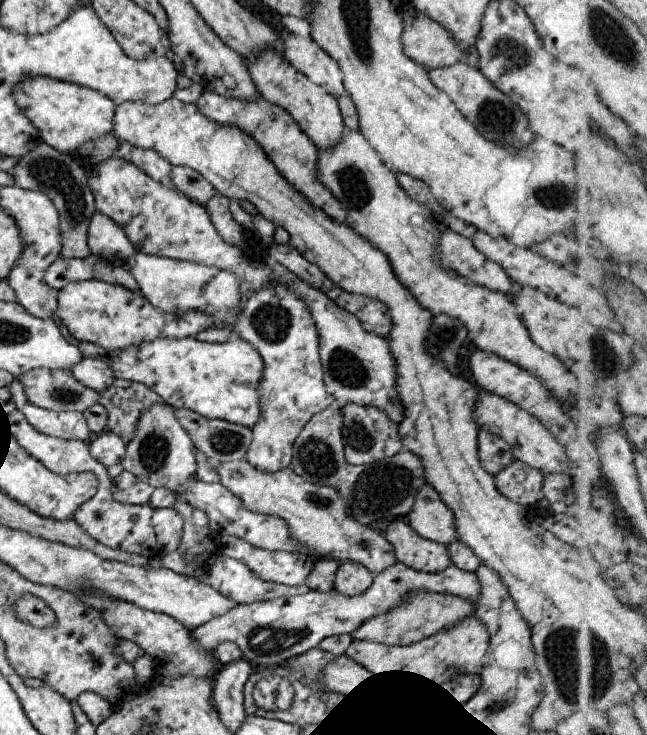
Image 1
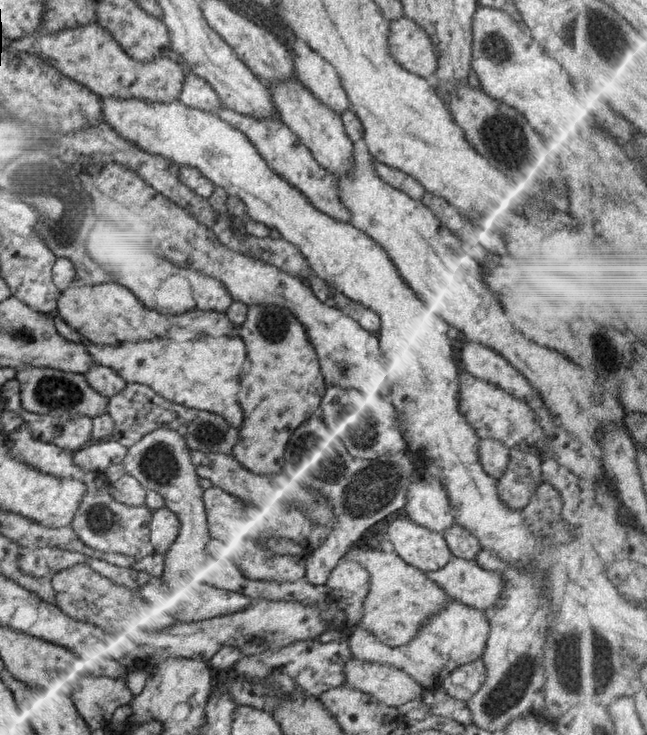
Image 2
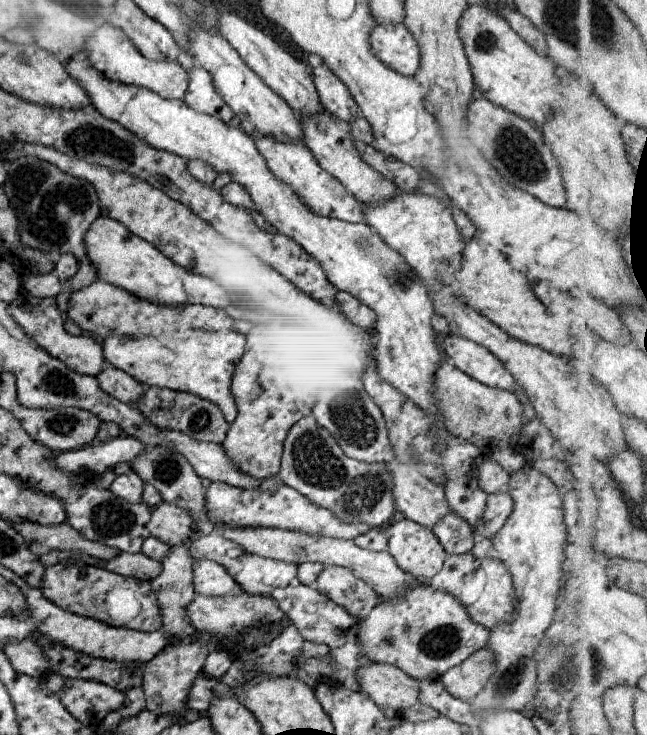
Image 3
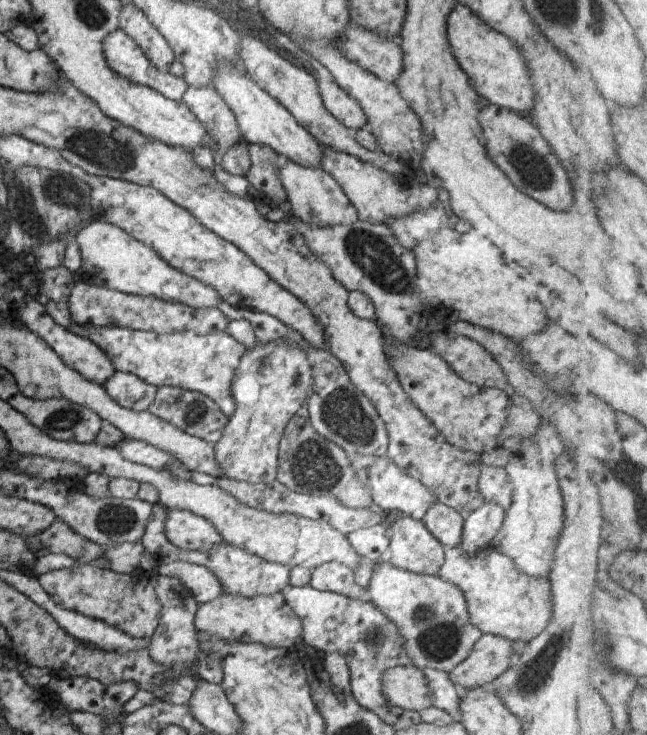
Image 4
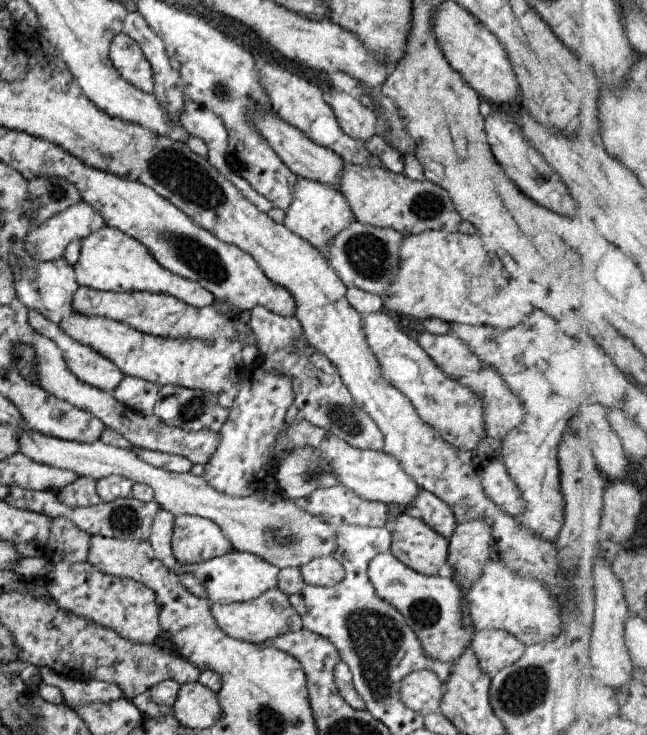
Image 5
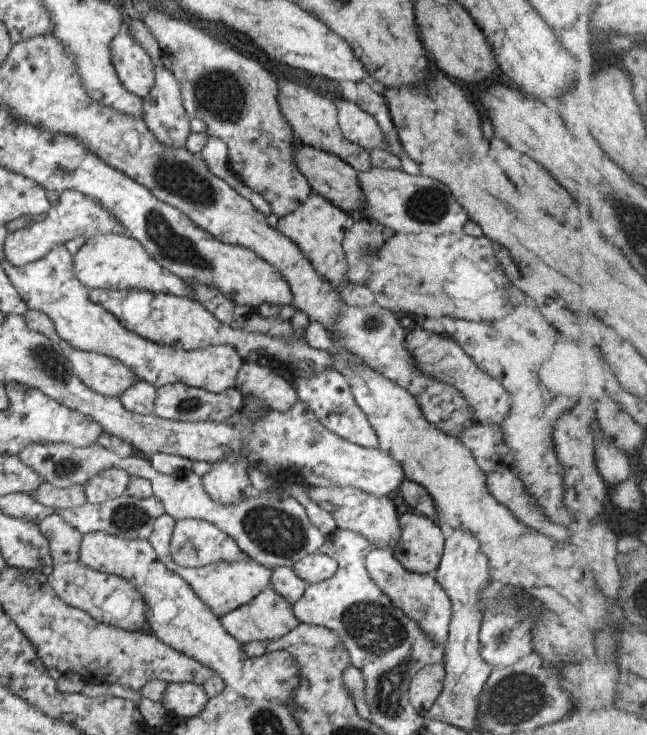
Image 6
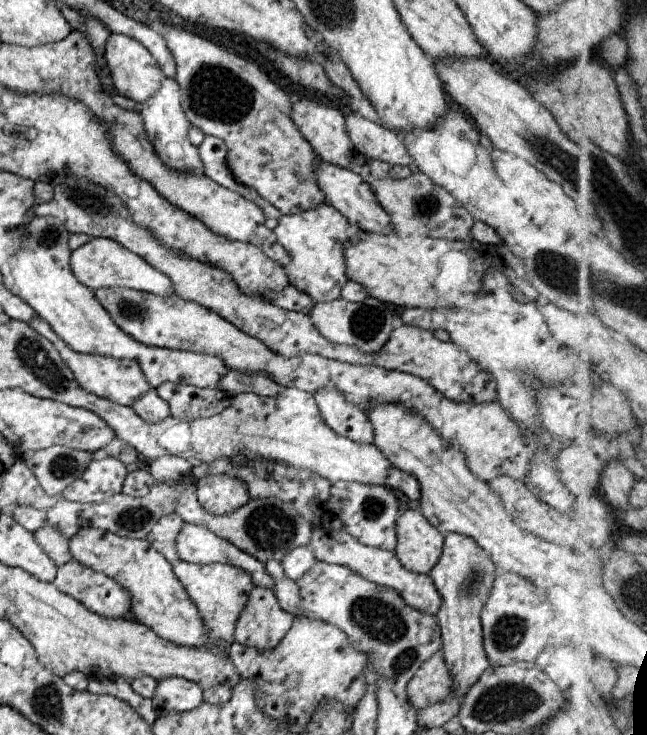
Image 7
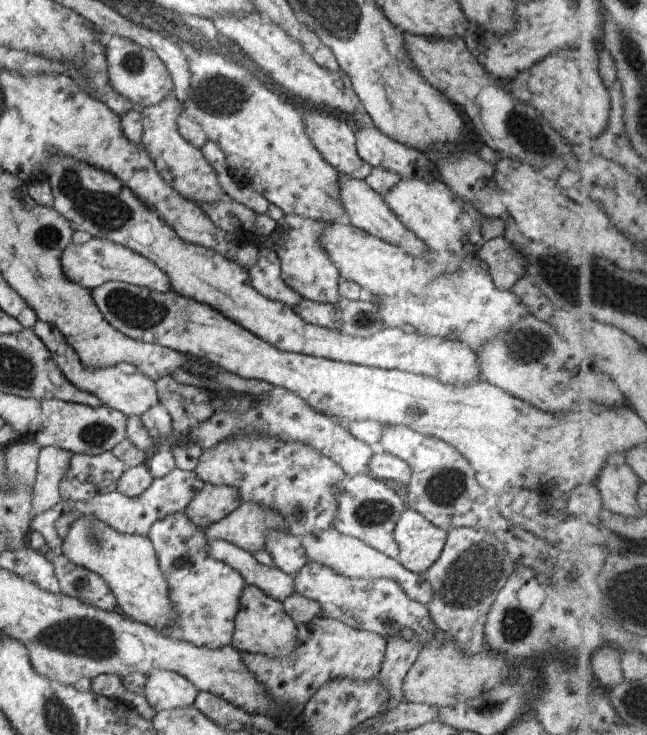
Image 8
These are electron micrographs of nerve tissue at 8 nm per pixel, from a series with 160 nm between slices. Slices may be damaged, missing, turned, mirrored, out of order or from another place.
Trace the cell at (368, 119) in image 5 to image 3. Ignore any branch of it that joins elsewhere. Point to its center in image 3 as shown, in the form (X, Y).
(332, 93)

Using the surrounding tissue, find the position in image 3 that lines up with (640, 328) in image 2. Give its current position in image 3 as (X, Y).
(637, 331)

